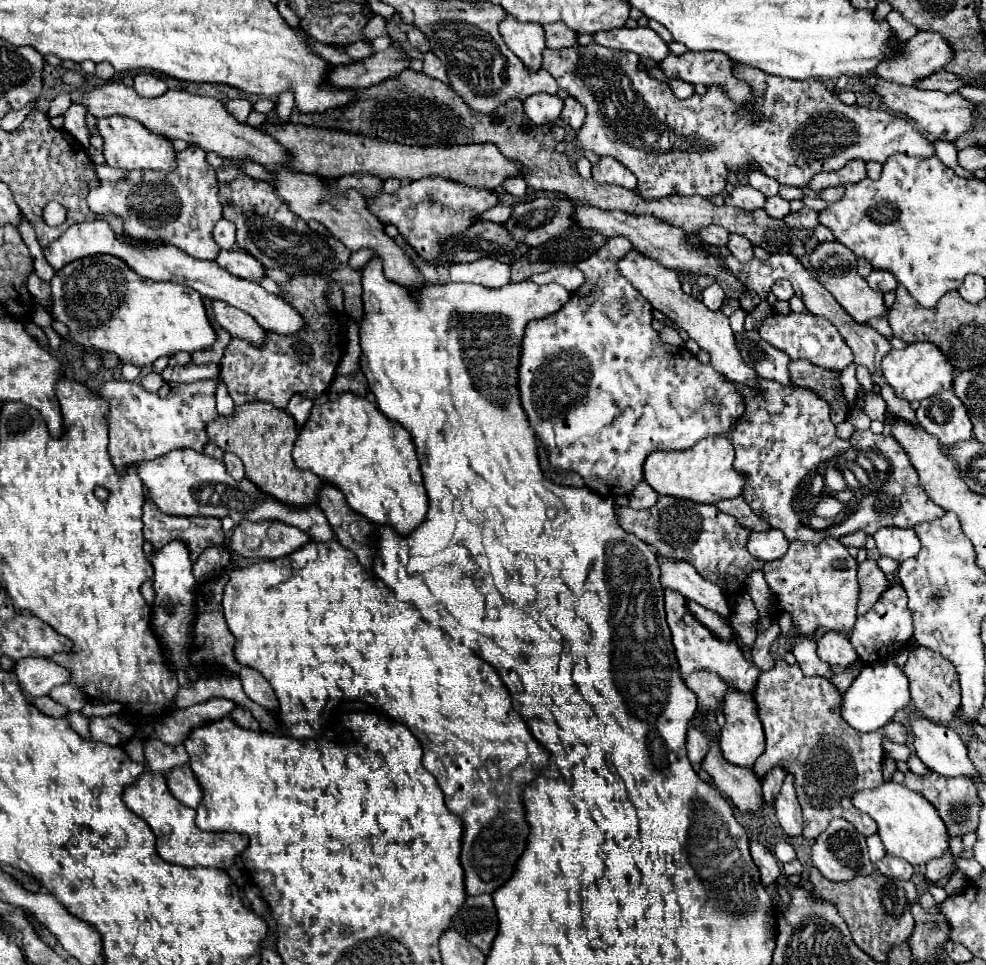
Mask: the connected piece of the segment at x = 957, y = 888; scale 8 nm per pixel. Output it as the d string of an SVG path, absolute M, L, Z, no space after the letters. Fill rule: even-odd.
M956 870L956 872L954 872L954 874L948 878L948 882L946 882L944 890L948 892L948 896L954 896L954 894L960 894L960 892L964 892L966 884L968 884L968 878L966 878L966 874L964 874L964 872L960 872L960 870Z

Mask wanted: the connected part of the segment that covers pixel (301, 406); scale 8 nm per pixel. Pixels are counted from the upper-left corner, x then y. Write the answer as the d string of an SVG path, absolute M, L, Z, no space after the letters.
M294 394L294 396L290 398L286 410L288 410L288 414L296 420L296 424L302 426L302 424L308 420L308 416L310 416L312 400L310 400L308 396L304 396L304 394Z

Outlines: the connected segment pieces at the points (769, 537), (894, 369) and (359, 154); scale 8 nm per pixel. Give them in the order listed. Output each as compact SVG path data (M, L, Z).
M766 530L766 532L752 532L748 538L748 552L762 562L778 560L788 550L788 540L780 530Z
M914 342L908 344L904 350L892 350L882 360L882 370L886 382L894 388L898 398L904 400L924 400L928 396L934 396L936 392L952 388L954 382L954 366L948 362L948 358L930 342Z
M266 124L260 126L264 132L276 136L292 156L296 156L296 164L300 164L302 172L320 172L320 176L342 178L346 174L372 174L380 180L388 178L410 178L420 180L424 176L442 176L448 180L456 180L472 186L486 186L496 190L502 186L506 178L522 176L522 166L518 160L508 160L494 144L466 144L466 146L444 146L444 148L424 148L424 146L406 146L398 142L384 140L368 140L364 136L352 136L348 132L328 132L324 128L296 126L288 124Z

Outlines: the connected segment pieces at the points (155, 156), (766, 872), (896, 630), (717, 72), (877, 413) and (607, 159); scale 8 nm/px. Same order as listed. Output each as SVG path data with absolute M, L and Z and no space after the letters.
M106 116L96 120L96 130L104 138L102 154L106 158L108 166L124 168L124 170L168 170L172 164L176 164L176 152L168 138L156 136L148 132L138 120L128 116Z
M752 842L750 844L750 854L752 854L754 864L760 870L760 882L762 882L762 886L774 884L776 878L780 876L780 866L778 866L778 860L774 858L774 854L770 850L766 850L758 842Z
M892 584L884 596L868 610L868 614L856 618L856 626L850 634L850 642L854 644L860 660L864 664L872 664L882 660L886 654L888 658L896 656L898 650L906 646L906 642L912 638L914 626L912 626L912 612L908 608L908 596L900 584Z
M686 52L682 56L668 54L660 62L660 70L666 74L668 80L684 80L688 84L704 84L712 86L718 84L724 92L738 100L738 104L752 100L752 90L746 82L736 80L732 76L734 64L722 52Z
M866 392L864 394L864 410L872 420L884 420L886 404L884 404L880 392Z
M602 156L592 166L592 178L598 180L598 182L616 184L616 186L622 186L622 188L628 188L628 190L636 188L636 176L612 156Z

